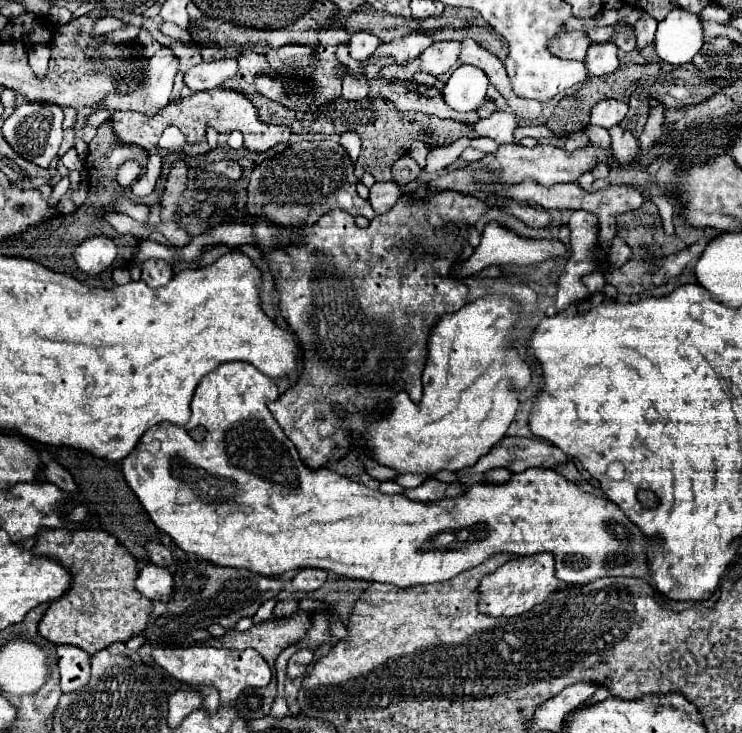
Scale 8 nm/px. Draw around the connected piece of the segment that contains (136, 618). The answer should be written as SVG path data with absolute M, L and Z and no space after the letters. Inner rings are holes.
M42 529L36 533L32 551L58 561L72 577L70 589L50 603L38 623L38 631L54 645L76 645L90 655L116 641L128 641L142 633L148 623L152 601L134 589L138 561L106 531Z

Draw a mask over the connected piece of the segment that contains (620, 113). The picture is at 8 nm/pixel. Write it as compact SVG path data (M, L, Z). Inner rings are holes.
M604 99L594 105L590 117L592 117L592 125L600 125L604 129L610 129L610 127L618 125L626 113L628 113L626 103L616 101L616 99Z

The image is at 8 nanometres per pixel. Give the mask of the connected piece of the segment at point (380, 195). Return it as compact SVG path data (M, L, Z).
M374 183L370 187L370 205L376 213L386 213L402 197L402 189L396 183Z

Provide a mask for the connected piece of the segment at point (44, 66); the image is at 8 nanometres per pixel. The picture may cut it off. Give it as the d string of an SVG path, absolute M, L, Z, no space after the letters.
M38 45L38 47L30 47L28 49L28 59L30 59L30 67L36 73L38 79L44 79L48 73L48 61L50 61L50 47L46 45Z

